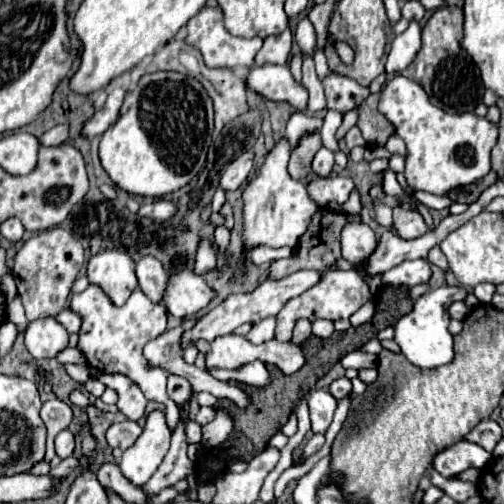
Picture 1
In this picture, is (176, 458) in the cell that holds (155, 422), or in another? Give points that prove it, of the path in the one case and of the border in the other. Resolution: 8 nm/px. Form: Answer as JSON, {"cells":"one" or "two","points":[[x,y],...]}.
{"cells":"two","points":[[143,489],[146,482],[150,481],[150,478],[162,465],[171,446],[171,433]]}

